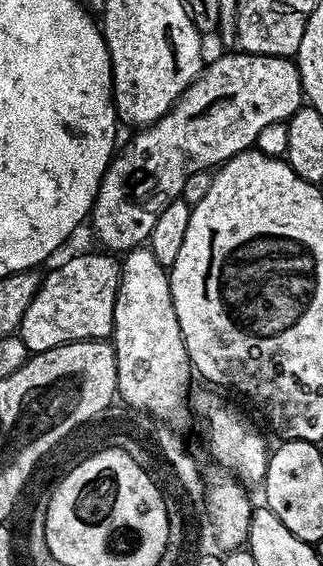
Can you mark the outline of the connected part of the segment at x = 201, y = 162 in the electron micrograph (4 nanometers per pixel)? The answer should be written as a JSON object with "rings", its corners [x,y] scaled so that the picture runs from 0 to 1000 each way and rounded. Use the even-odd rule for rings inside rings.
{"rings":[[[700,90],[690,101],[641,113],[610,140],[563,163],[557,175],[483,217],[430,226],[427,235],[372,269],[328,299],[303,348],[291,353],[285,392],[291,412],[319,442],[353,451],[378,451],[406,440],[461,428],[471,401],[495,387],[495,373],[520,359],[554,353],[570,323],[607,302],[650,302],[681,295],[734,270],[752,270],[783,258],[793,239],[845,214],[898,212],[901,203],[941,184],[935,134],[920,113],[895,101],[833,101],[802,94]]]}

